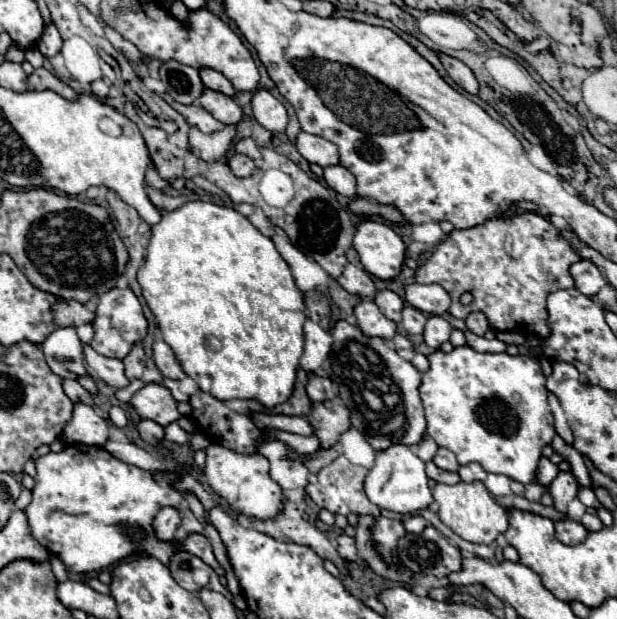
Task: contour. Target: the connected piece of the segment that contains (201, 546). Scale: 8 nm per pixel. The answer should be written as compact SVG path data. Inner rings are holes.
M67 446L59 454L49 452L37 460L33 500L25 508L25 514L35 540L61 558L69 572L81 574L109 568L133 554L147 554L169 566L171 556L177 550L185 550L199 556L219 576L225 576L209 538L203 534L189 534L181 544L161 542L161 538L153 534L153 518L157 512L163 506L179 506L181 498L173 486L153 482L147 470L113 458L101 446ZM45 510L53 510L53 514L45 514ZM57 510L69 514L57 514ZM73 514L77 514L77 518L73 518Z

